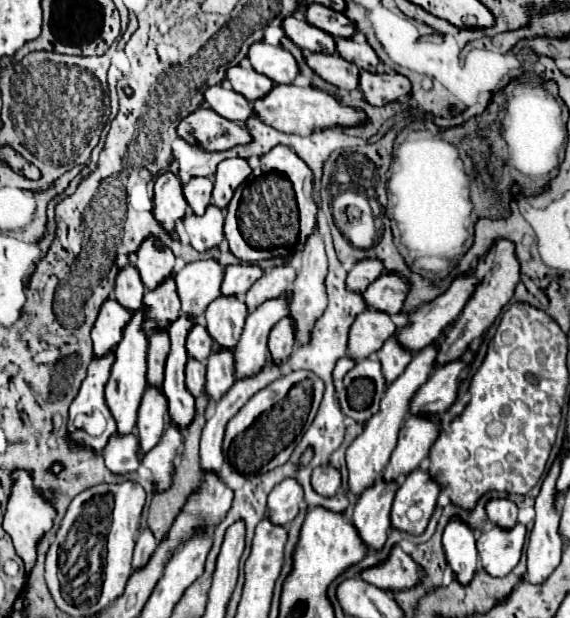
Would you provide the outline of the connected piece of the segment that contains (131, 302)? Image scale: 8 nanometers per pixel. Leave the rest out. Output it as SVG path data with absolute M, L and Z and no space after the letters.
M129 263L119 269L115 279L115 299L129 311L137 311L143 305L143 283L137 269Z

